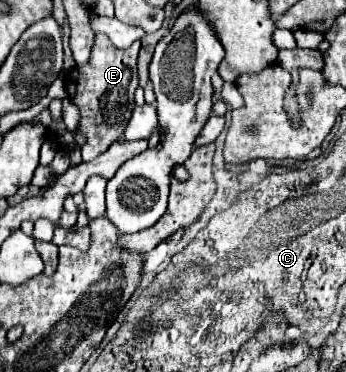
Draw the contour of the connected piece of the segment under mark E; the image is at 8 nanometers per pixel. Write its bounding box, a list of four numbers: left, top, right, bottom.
[65,34,139,162]

